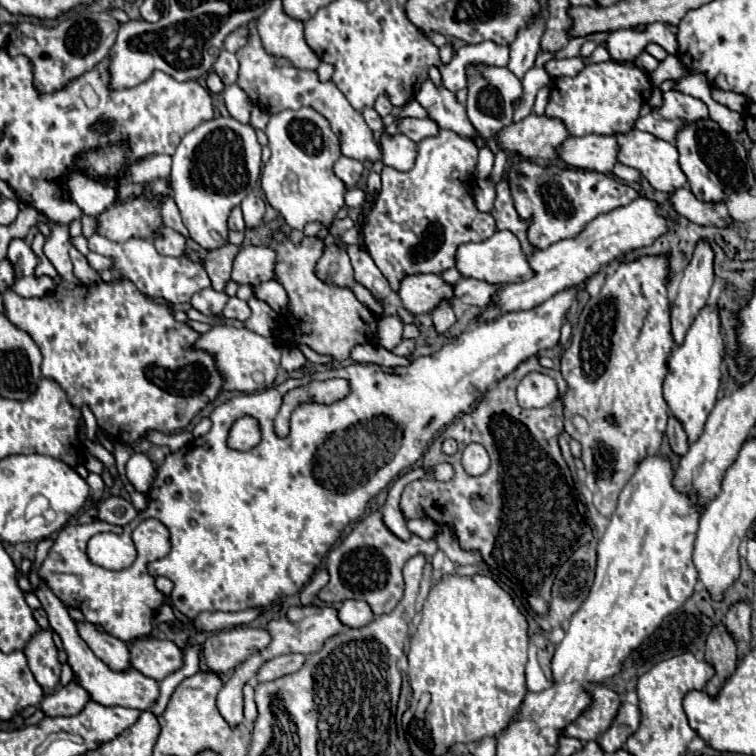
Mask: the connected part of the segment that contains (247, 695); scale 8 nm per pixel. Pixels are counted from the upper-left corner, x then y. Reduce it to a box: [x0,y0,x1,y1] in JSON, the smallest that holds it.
[244,684,256,722]

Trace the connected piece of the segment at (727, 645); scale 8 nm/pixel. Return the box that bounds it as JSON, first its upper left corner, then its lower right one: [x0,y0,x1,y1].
[706,624,736,696]

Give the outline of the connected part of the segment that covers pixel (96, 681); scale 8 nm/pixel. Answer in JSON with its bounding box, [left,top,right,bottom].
[36,582,160,710]

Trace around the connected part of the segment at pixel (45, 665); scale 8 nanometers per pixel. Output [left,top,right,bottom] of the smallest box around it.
[24,630,60,692]

